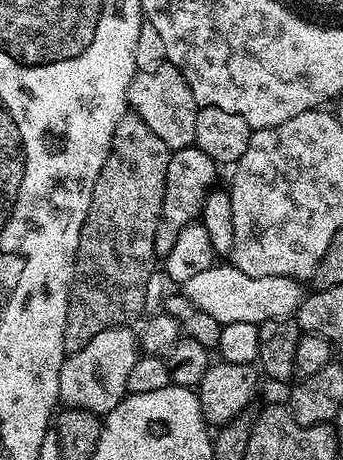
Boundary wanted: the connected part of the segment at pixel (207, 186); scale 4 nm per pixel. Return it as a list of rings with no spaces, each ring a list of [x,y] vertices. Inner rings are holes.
[[[197,146],[173,149],[168,158],[168,174],[164,178],[164,202],[162,203],[162,217],[158,220],[158,229],[154,239],[154,255],[165,258],[168,250],[176,243],[176,234],[184,230],[184,226],[195,223],[199,219],[205,198],[215,187],[219,165],[214,163],[204,150]]]

